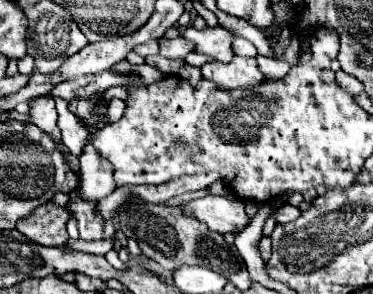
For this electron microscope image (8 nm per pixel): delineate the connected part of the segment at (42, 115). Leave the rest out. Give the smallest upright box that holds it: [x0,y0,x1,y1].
[29,95,67,153]

